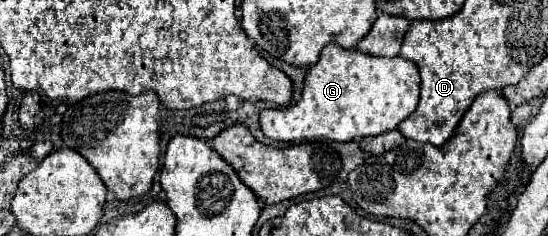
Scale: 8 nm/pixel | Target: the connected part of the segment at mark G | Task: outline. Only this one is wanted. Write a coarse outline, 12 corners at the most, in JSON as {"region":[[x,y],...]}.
{"region":[[326,45],[272,141],[360,141],[418,105],[402,57]]}

